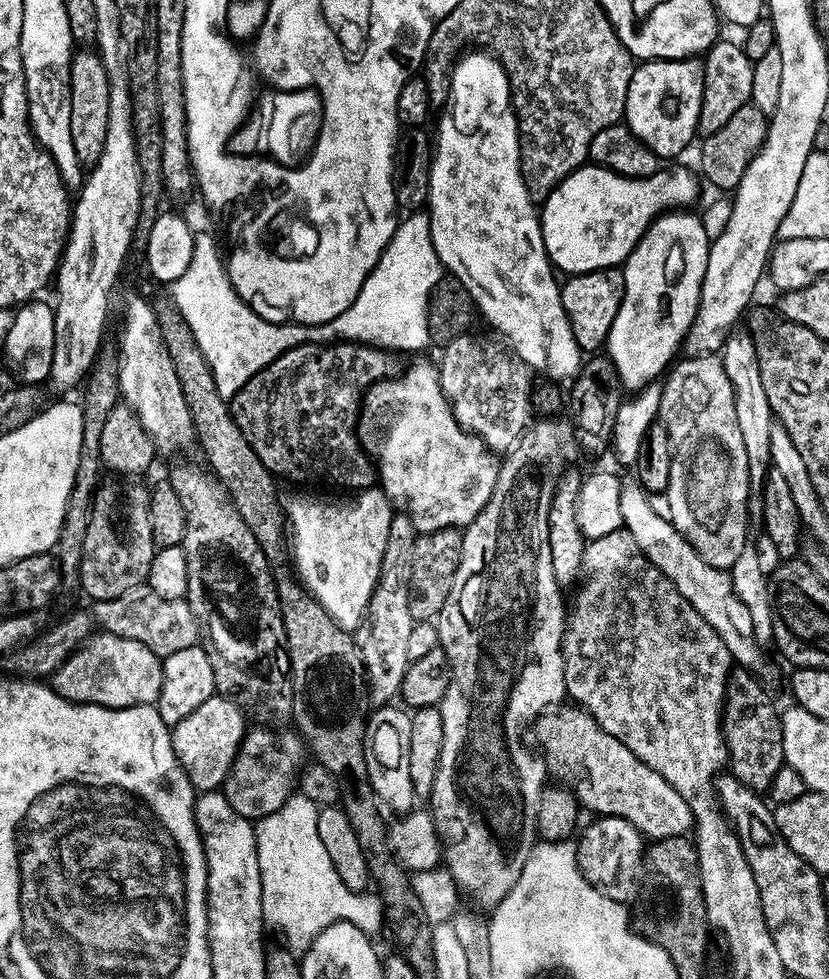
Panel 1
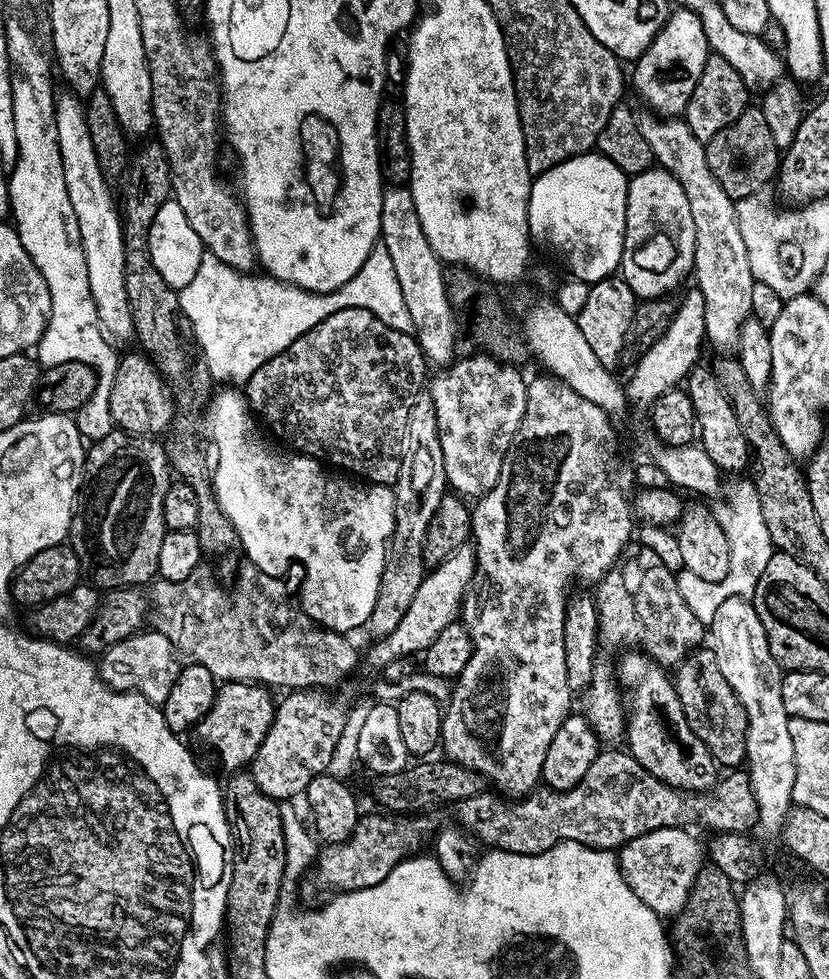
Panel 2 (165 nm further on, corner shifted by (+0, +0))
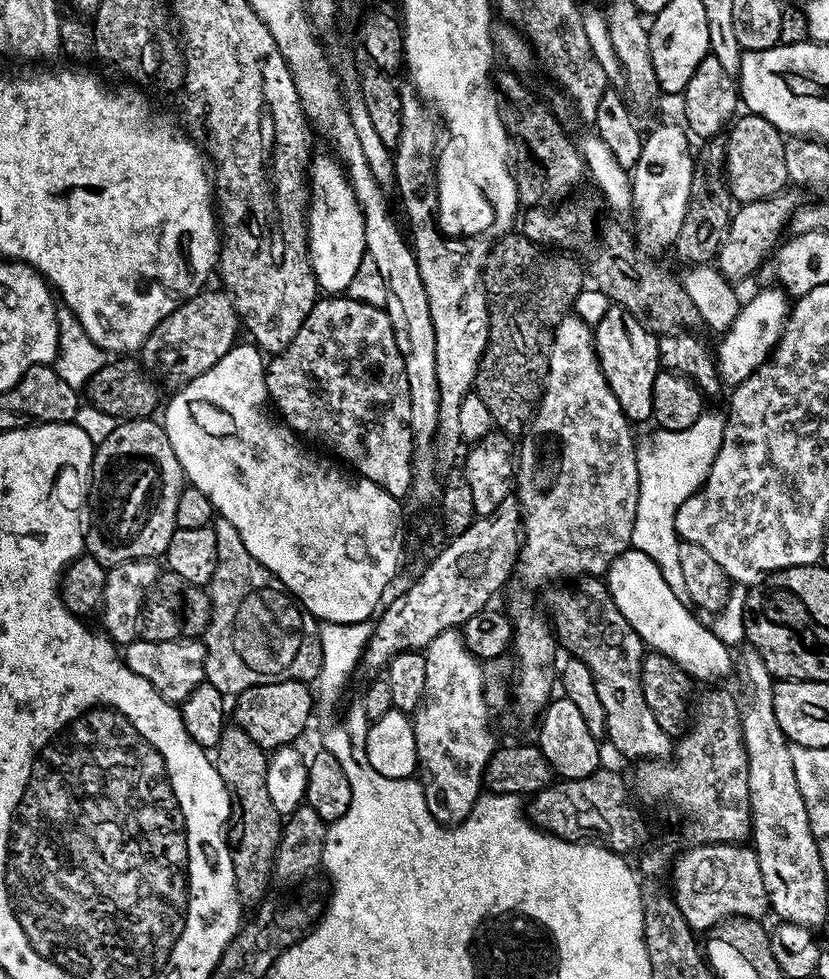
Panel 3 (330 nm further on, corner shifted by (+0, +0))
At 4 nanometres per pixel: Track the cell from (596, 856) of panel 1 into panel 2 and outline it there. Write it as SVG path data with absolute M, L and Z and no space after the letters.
M687 827L650 830L618 849L620 873L626 886L661 918L675 918L684 909L696 875L706 863L705 849L700 849L690 833Z

